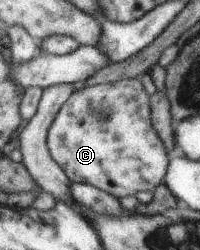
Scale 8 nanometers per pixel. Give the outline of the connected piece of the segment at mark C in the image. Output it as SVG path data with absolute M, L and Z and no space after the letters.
M137 78L73 90L46 133L46 146L69 182L86 183L114 195L116 199L138 191L151 192L162 183L168 167L165 148L149 123L145 91Z

